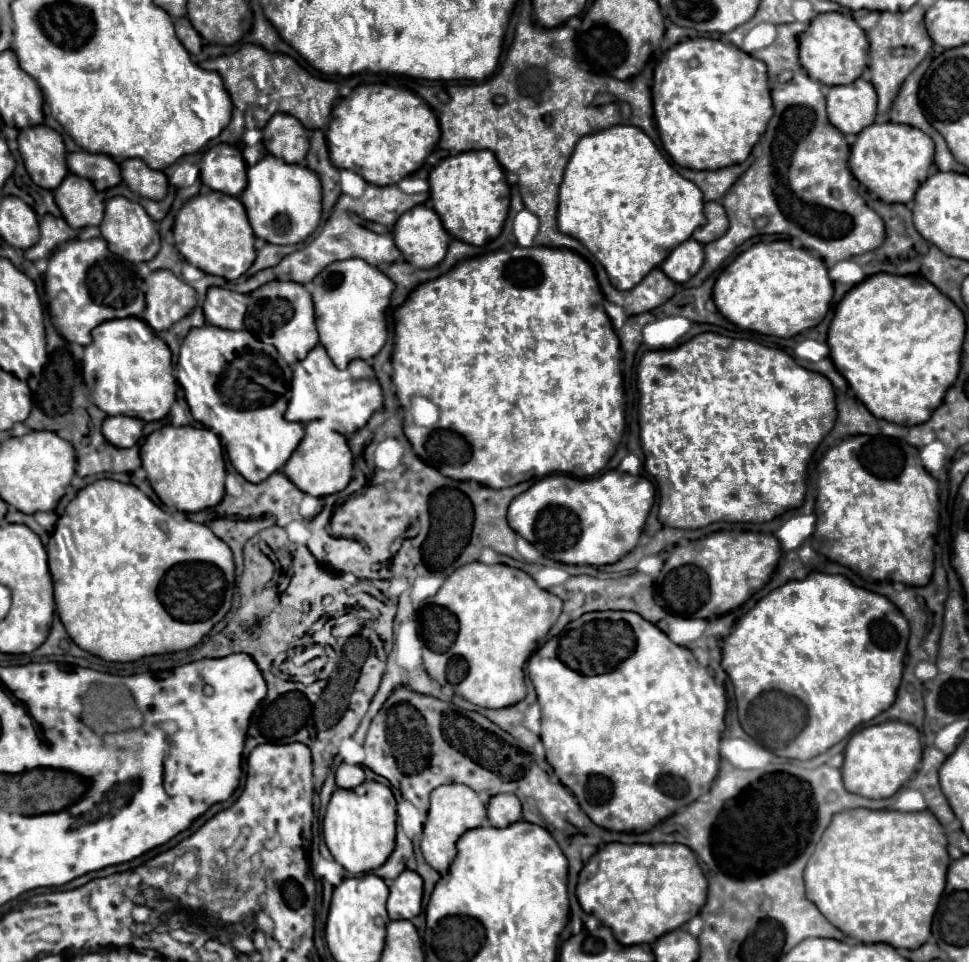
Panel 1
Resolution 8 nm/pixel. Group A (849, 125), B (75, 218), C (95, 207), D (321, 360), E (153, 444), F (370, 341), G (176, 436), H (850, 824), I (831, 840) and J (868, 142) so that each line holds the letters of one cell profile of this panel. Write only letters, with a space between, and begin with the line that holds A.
A
B C
D
E G
F
H I
J

